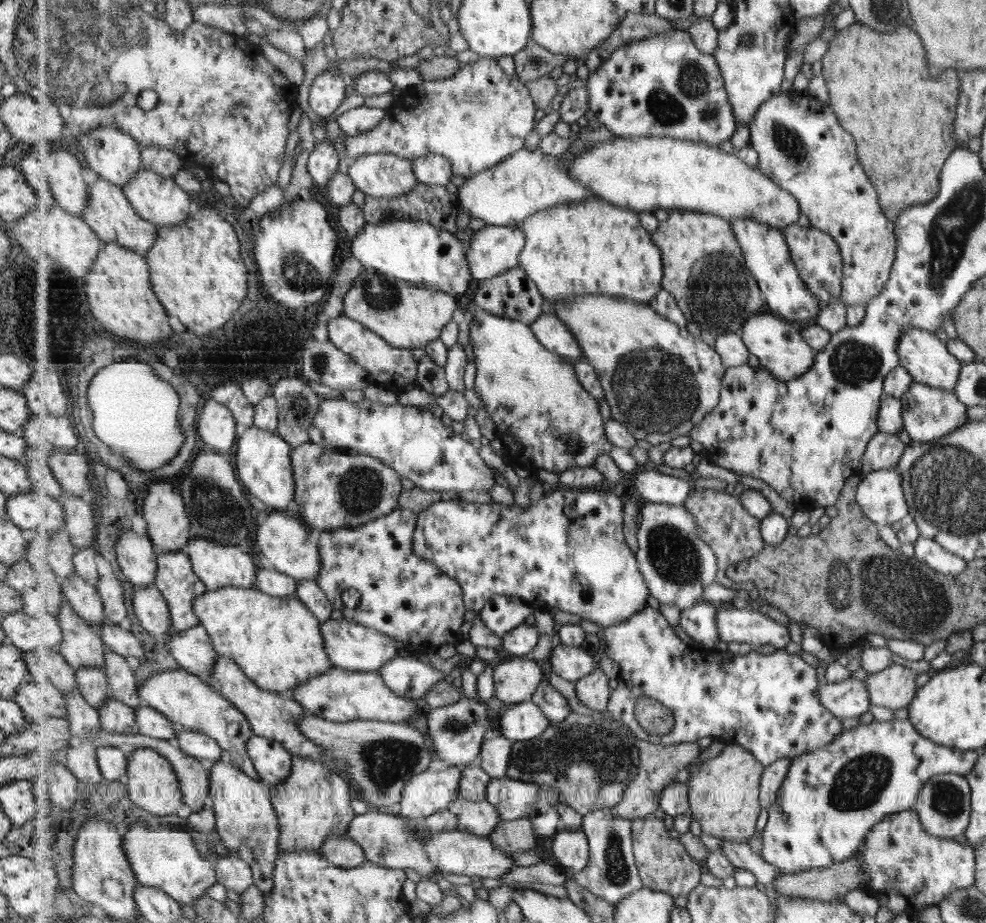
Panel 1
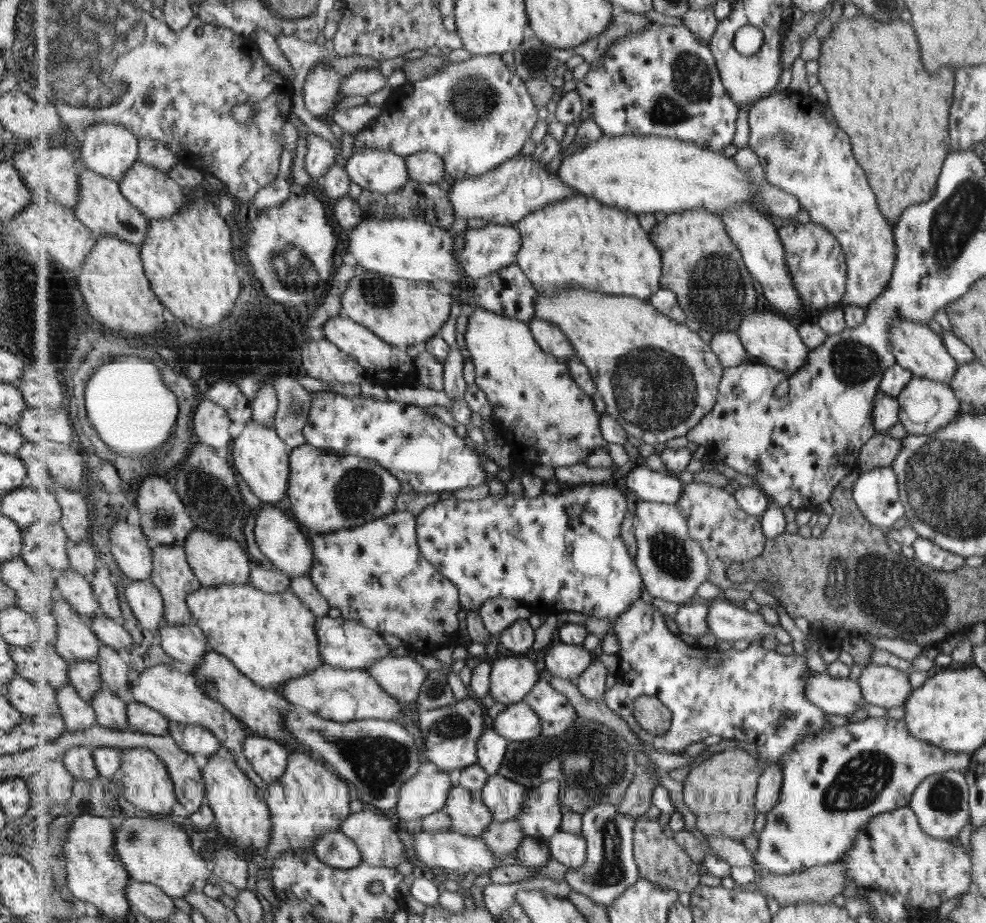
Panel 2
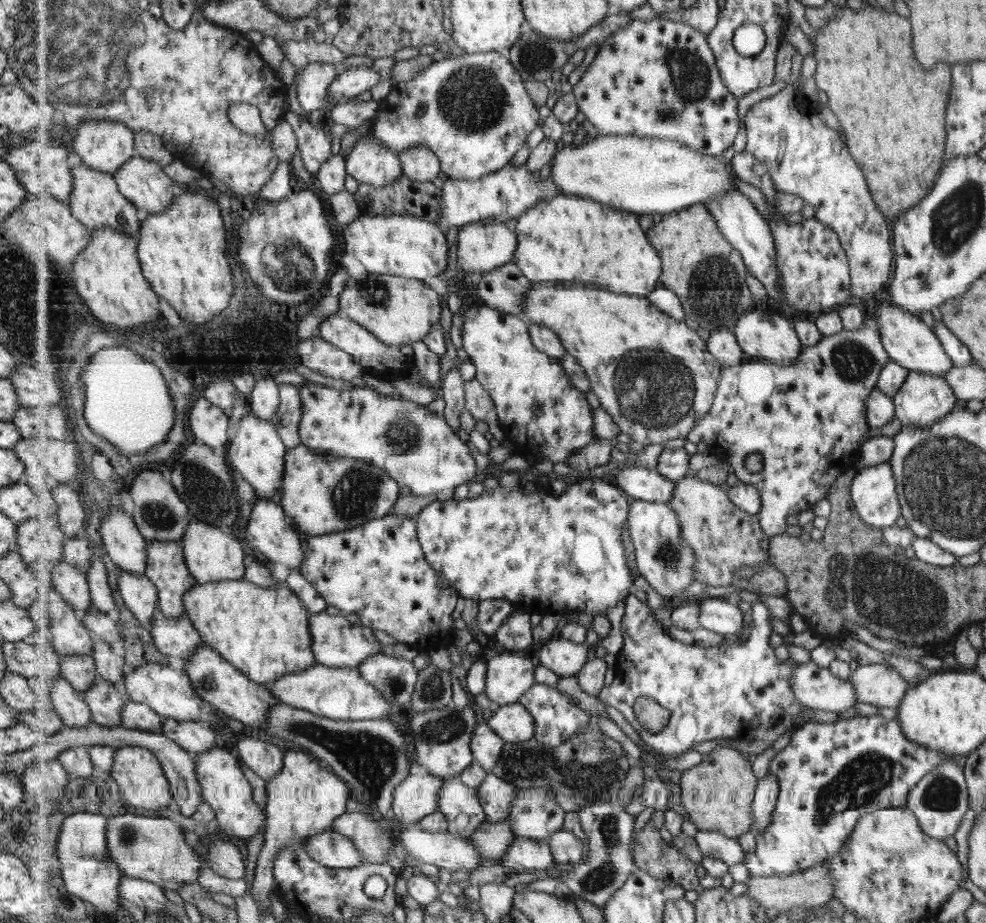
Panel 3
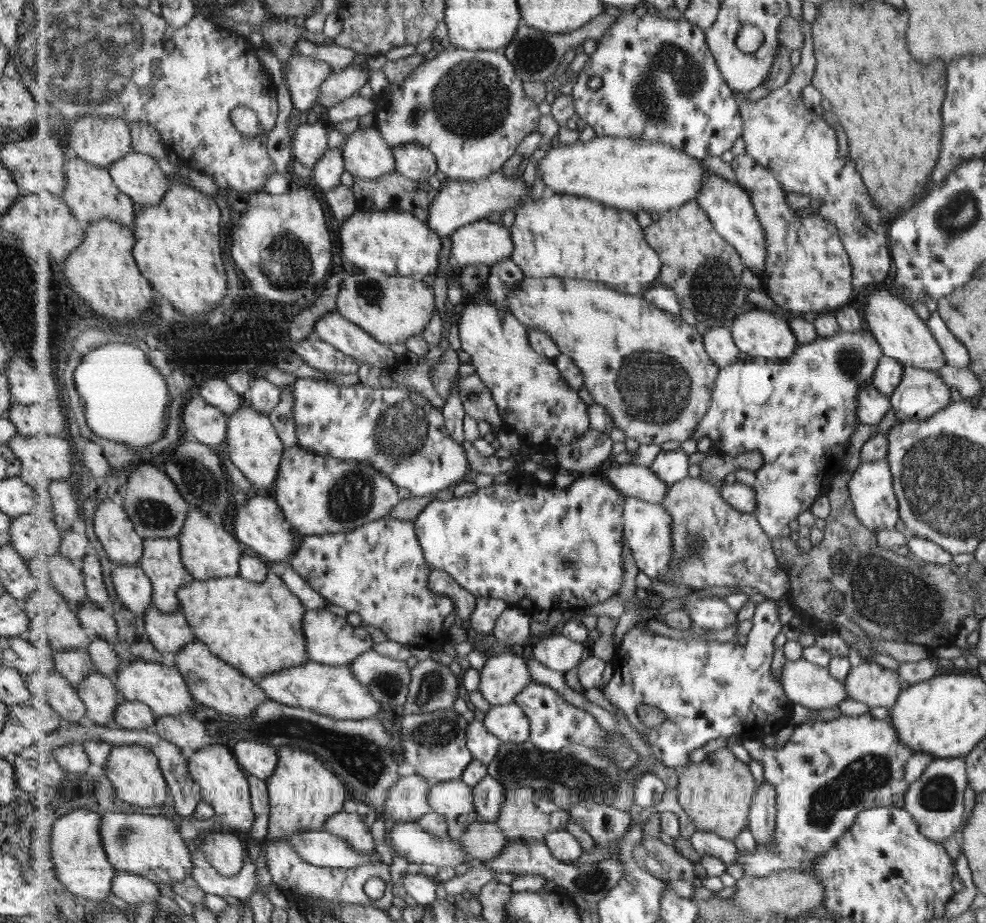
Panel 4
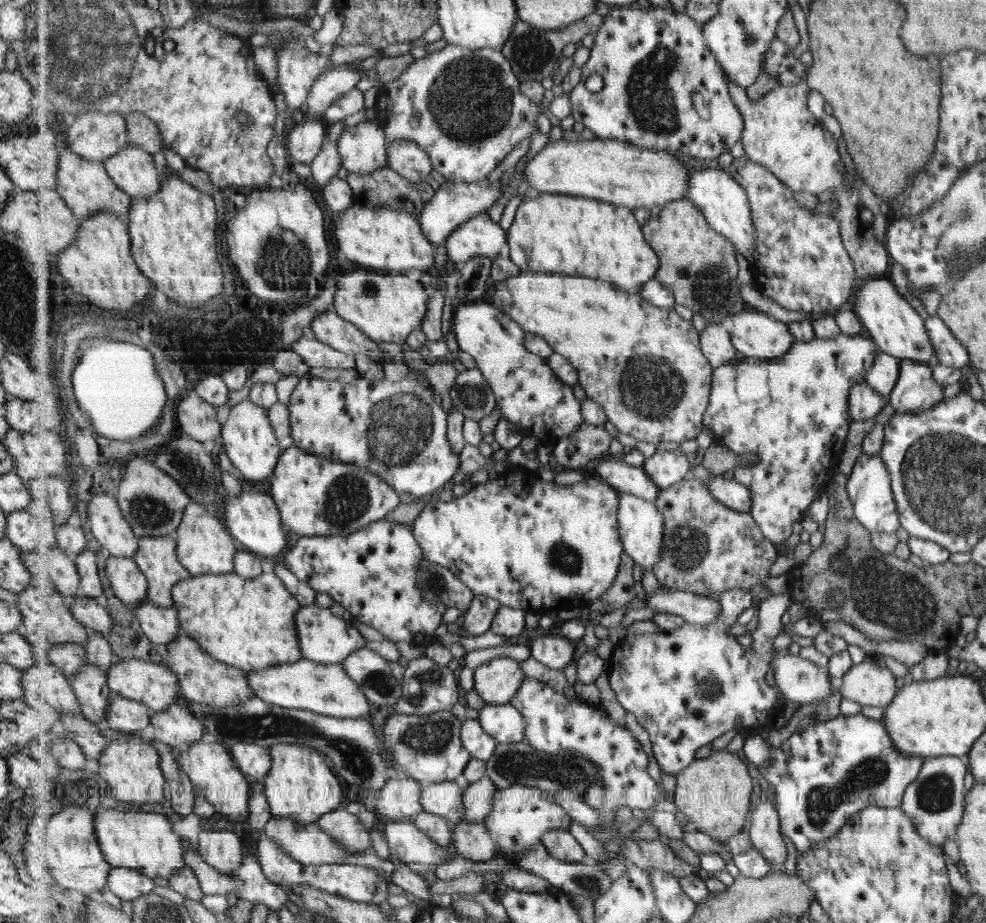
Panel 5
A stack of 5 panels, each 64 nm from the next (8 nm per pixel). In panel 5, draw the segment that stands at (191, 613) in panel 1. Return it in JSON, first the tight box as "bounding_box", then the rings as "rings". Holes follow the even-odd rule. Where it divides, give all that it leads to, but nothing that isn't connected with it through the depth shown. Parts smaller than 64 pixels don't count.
{"bounding_box":[134,535,192,608],"rings":[[[172,535],[141,537],[137,552],[134,554],[134,561],[148,580],[148,598],[161,608],[175,607],[172,593],[175,584],[192,576],[189,569],[186,569],[178,559],[177,545],[177,539]]]}

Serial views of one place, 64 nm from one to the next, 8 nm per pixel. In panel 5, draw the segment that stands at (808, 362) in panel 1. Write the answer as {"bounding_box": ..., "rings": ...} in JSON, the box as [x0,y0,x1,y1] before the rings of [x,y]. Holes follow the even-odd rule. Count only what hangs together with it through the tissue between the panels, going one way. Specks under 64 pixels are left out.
{"bounding_box":[730,310,797,359],"rings":[[[742,310],[732,317],[730,332],[735,349],[744,356],[770,359],[792,351],[797,342],[787,323],[757,310]]]}

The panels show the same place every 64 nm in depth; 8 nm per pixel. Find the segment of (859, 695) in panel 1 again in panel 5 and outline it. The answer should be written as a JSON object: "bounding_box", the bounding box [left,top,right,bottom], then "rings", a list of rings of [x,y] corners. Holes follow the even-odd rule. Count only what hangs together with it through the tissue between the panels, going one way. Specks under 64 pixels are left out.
{"bounding_box":[772,649,832,704],"rings":[[[788,649],[772,650],[776,685],[786,700],[800,704],[819,703],[831,696],[832,678],[829,668],[817,666],[814,662],[795,656]]]}

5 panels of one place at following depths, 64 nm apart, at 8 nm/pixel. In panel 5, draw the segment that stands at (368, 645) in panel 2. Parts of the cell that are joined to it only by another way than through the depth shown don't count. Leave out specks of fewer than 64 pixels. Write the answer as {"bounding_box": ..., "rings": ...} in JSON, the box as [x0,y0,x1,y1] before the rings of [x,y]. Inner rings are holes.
{"bounding_box":[296,603,365,665],"rings":[[[316,603],[301,607],[296,614],[296,623],[303,659],[341,665],[352,652],[365,647],[365,638],[357,628],[353,627],[351,620],[343,620],[329,608],[321,608]]]}

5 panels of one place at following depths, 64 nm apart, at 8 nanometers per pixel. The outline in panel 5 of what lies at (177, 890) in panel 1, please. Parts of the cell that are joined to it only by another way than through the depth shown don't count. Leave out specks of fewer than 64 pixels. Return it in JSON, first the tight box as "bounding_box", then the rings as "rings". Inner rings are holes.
{"bounding_box":[95,808,184,878],"rings":[[[101,808],[95,815],[97,839],[105,858],[113,867],[134,868],[149,878],[170,878],[184,868],[183,842],[174,830],[173,822],[161,813],[122,812]]]}

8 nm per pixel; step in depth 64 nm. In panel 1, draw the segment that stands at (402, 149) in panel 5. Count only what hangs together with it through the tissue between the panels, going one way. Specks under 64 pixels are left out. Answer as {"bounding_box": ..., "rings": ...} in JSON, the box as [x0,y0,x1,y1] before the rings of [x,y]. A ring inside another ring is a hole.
{"bounding_box":[413,154,454,186],"rings":[[[429,154],[413,160],[414,172],[421,183],[445,186],[454,174],[451,161],[443,155]]]}

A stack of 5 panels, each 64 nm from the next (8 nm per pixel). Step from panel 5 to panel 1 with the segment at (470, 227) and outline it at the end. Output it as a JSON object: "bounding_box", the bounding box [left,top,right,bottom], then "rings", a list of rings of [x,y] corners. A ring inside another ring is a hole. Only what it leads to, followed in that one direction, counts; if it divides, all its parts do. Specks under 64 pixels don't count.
{"bounding_box":[468,225,527,282],"rings":[[[485,225],[474,232],[468,251],[473,278],[478,282],[491,280],[521,267],[520,256],[526,242],[527,237],[520,227]]]}

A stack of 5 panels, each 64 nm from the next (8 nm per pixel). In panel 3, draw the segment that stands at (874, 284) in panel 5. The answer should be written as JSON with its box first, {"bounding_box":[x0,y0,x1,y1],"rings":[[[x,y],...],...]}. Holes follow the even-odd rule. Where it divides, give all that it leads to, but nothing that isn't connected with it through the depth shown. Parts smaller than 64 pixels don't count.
{"bounding_box":[876,295,952,377],"rings":[[[882,295],[876,300],[876,316],[881,331],[881,345],[891,361],[915,372],[927,373],[938,377],[951,368],[952,361],[949,360],[945,350],[941,347],[937,336],[919,318],[915,318],[907,309],[899,308],[890,303]]]}

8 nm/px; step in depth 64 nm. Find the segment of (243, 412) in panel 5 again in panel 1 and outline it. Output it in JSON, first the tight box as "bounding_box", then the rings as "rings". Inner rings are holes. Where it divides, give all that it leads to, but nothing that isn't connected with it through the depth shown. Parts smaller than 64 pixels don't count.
{"bounding_box":[234,425,296,511],"rings":[[[253,425],[238,438],[234,461],[240,482],[248,492],[272,510],[283,511],[295,507],[296,476],[292,465],[292,445],[281,435]]]}

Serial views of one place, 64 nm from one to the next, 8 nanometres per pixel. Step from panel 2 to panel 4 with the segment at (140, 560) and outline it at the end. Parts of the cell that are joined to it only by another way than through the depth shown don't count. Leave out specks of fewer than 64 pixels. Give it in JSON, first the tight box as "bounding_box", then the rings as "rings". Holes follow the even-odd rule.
{"bounding_box":[94,498,144,566],"rings":[[[106,498],[96,510],[94,531],[110,559],[115,563],[140,566],[144,538],[135,530],[124,505]]]}

